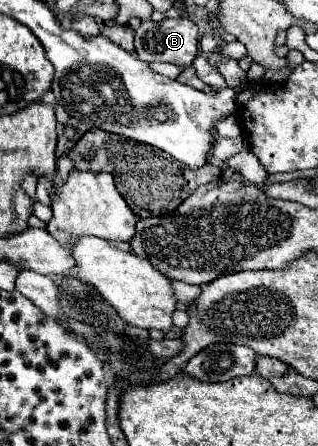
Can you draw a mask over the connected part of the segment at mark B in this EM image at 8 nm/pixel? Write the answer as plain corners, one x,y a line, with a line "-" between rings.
164,18
162,22
146,20
136,30
136,54
144,62
170,62
188,68
198,54
198,28
190,18

